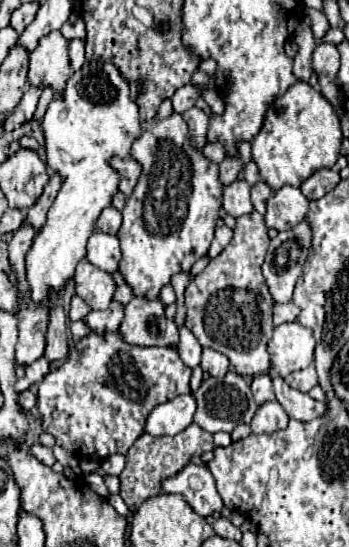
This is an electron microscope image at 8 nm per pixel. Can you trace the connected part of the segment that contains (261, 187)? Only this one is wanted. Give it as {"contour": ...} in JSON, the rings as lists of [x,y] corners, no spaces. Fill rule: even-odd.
{"contour":[[[258,181],[254,187],[252,187],[252,203],[254,203],[254,209],[258,213],[266,213],[266,201],[268,197],[272,195],[272,189],[264,183],[264,181]]]}

